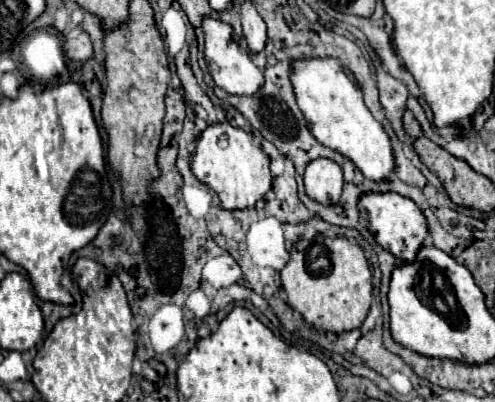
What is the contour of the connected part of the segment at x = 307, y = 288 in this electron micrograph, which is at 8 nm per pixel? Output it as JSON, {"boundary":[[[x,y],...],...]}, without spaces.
{"boundary":[[[318,235],[312,241],[310,239],[302,239],[298,241],[292,251],[290,251],[290,261],[288,265],[280,271],[282,277],[282,287],[286,291],[288,297],[288,305],[298,311],[310,325],[320,327],[324,331],[332,331],[332,333],[344,333],[344,331],[352,331],[352,329],[360,329],[370,305],[372,305],[372,273],[368,267],[368,261],[362,253],[362,249],[354,243],[350,243],[344,237],[324,237]]]}

